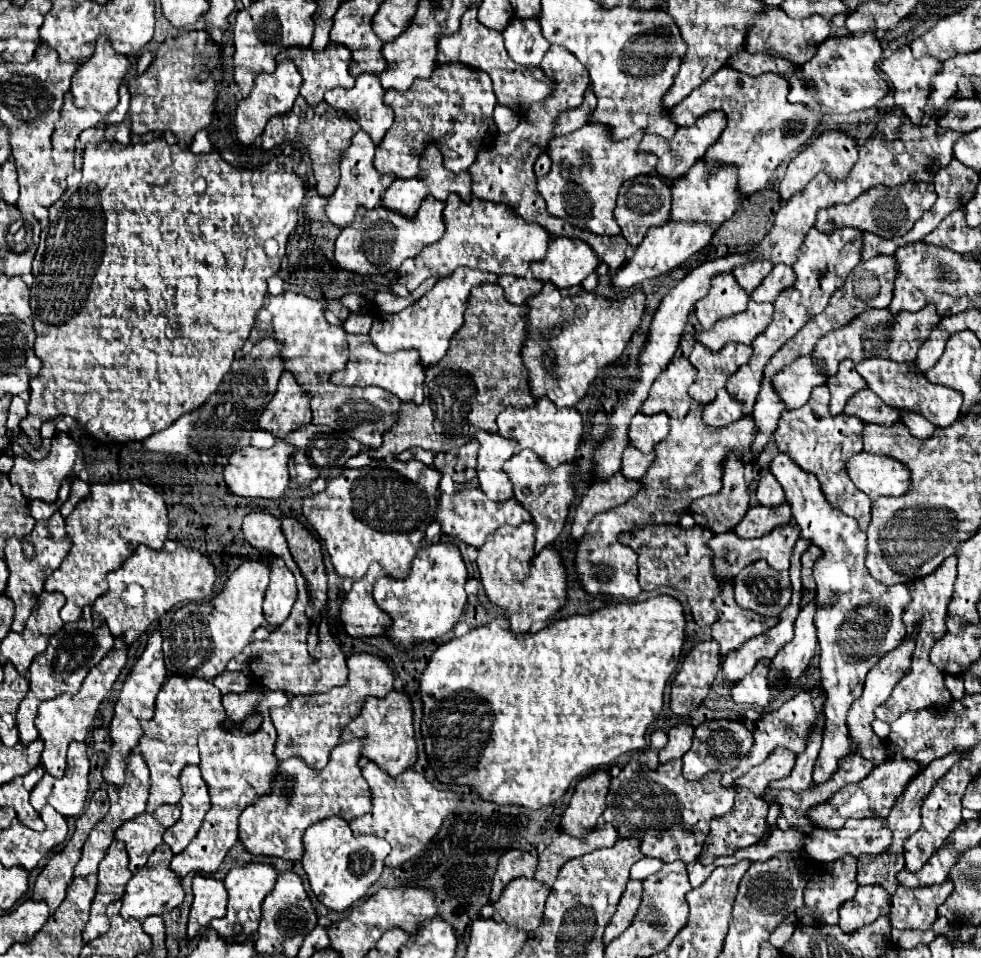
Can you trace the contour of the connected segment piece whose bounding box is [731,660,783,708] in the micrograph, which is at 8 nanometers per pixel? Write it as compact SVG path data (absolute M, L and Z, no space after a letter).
M761 660L751 674L747 674L743 680L739 680L739 684L731 686L731 698L737 704L751 704L751 706L759 706L765 708L769 706L783 690L771 688L767 684L767 676L769 676L769 660Z

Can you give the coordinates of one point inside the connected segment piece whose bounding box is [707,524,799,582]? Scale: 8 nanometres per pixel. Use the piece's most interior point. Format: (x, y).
(731, 554)

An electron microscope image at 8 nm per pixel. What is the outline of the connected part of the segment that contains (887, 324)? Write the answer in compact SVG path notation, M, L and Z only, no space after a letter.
M933 304L925 306L917 314L899 312L897 316L893 316L885 308L883 310L875 310L875 308L867 310L861 316L857 316L851 324L839 328L839 330L831 330L827 336L823 336L817 342L817 348L813 352L815 368L821 370L827 378L831 378L831 376L835 376L839 362L845 360L845 358L853 360L855 364L863 362L865 358L873 358L873 356L895 360L895 362L915 362L917 350L929 338L929 332L933 330L933 326L939 320L941 318L939 318Z

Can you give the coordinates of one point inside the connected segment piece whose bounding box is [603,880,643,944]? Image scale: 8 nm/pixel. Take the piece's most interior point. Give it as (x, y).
(631, 899)

